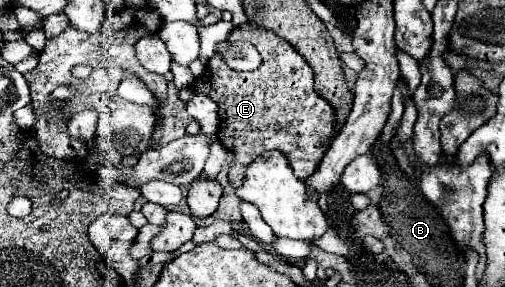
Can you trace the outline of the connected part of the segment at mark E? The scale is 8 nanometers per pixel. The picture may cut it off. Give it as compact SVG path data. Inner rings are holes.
M250 22L236 26L230 32L228 40L248 40L250 44L254 44L258 48L258 52L262 54L262 66L256 68L254 72L236 72L222 60L222 54L216 52L208 60L204 74L194 78L194 82L188 88L178 90L178 98L182 98L182 102L188 104L194 94L206 94L218 104L218 110L220 110L218 140L234 154L234 162L228 170L228 182L232 188L238 188L242 184L242 174L244 174L246 166L258 154L268 152L268 150L280 150L288 158L288 164L294 170L296 178L306 180L308 176L314 174L314 170L322 162L322 158L334 138L334 124L336 124L334 108L322 96L318 96L312 88L312 68L298 54L298 50L294 50L292 44L278 38L272 30L266 30L266 28L250 24Z

